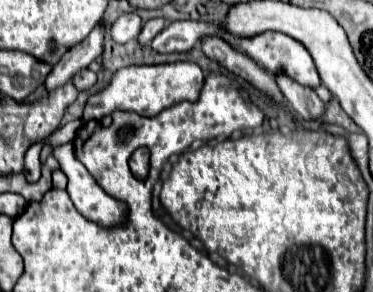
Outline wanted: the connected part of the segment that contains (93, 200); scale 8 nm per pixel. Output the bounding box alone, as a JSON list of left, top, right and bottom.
[53,144,127,228]

